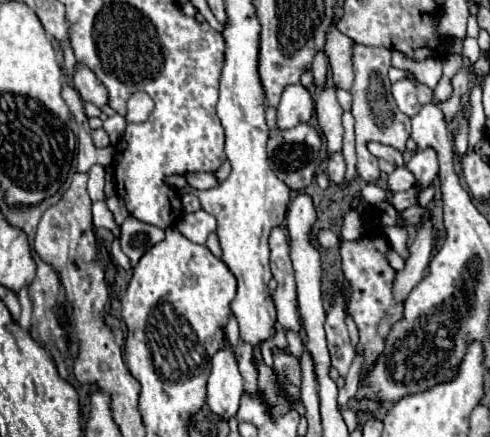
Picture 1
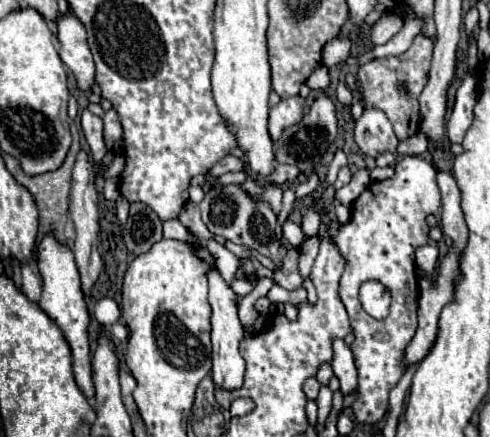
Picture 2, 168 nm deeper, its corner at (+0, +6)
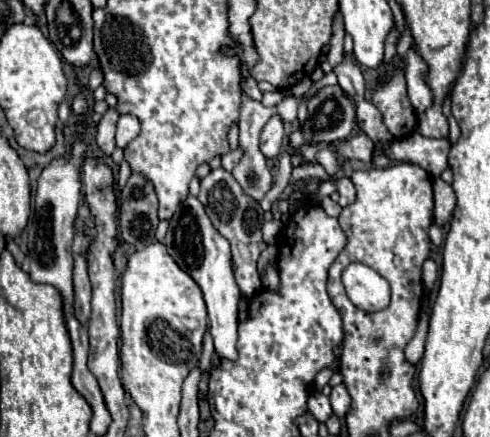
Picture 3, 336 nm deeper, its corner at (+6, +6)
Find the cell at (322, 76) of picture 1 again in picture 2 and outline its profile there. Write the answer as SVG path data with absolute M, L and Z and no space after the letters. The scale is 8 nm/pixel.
M321 64L307 80L307 86L311 90L325 90L329 86L329 68L325 64Z

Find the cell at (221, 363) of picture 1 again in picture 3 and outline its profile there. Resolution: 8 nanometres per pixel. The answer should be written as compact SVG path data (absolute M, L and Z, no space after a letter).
M187 196L177 210L177 214L169 220L169 230L165 234L163 244L167 246L169 256L179 264L183 272L187 272L201 288L209 322L211 322L211 334L215 342L215 352L219 358L237 360L237 310L239 310L239 286L233 278L231 268L231 246L229 240L219 234L219 230L213 226L209 216L205 214L203 204L195 196Z

